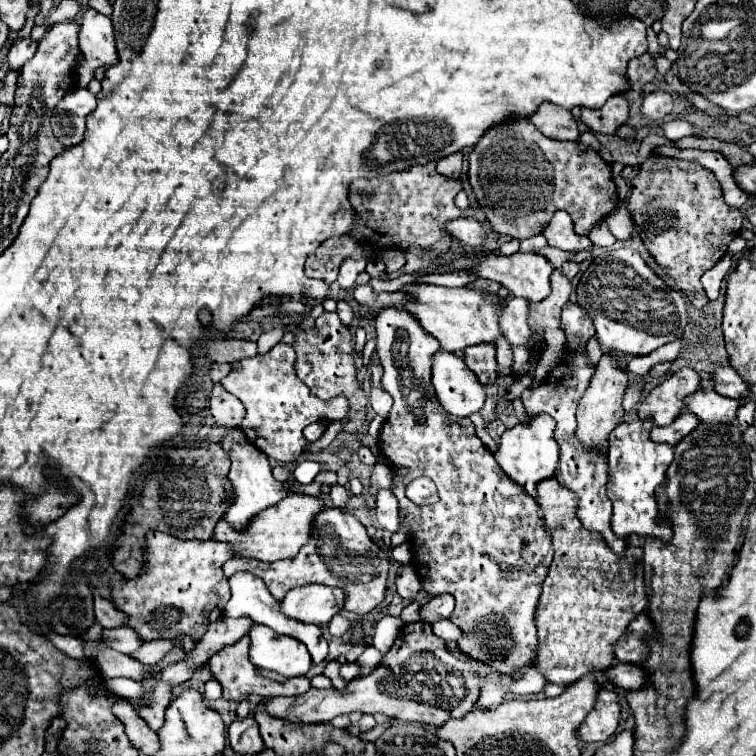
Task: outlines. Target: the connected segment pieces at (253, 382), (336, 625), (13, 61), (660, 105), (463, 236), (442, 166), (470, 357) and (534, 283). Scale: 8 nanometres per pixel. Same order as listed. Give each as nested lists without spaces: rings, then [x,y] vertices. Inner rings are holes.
[[[277,343],[269,353],[255,355],[231,363],[231,373],[221,385],[233,393],[245,405],[245,417],[237,425],[249,443],[261,449],[271,461],[295,463],[299,455],[309,447],[309,441],[301,435],[303,427],[315,421],[341,421],[349,413],[343,397],[331,399],[329,403],[309,395],[309,389],[295,375],[295,351],[291,345]]]
[[[335,615],[333,623],[329,623],[329,633],[335,635],[335,637],[341,637],[341,635],[345,635],[349,631],[349,627],[351,627],[349,619],[345,619],[343,615]]]
[[[19,37],[11,49],[9,49],[9,67],[11,69],[21,69],[37,51],[37,41],[33,41],[31,37]]]
[[[655,91],[655,93],[647,95],[641,103],[643,117],[647,117],[651,121],[665,119],[671,113],[671,109],[673,109],[673,97],[663,91]]]
[[[471,217],[453,219],[443,225],[443,231],[447,231],[451,237],[459,239],[465,245],[471,245],[471,247],[483,245],[483,227],[481,227],[481,223],[477,223]]]
[[[453,153],[449,157],[443,157],[437,161],[437,171],[447,177],[459,179],[461,175],[461,163],[463,163],[463,153]]]
[[[481,343],[465,349],[467,367],[477,375],[481,385],[493,385],[497,379],[497,361],[495,361],[495,345]]]
[[[517,253],[511,257],[489,255],[475,267],[479,278],[495,281],[513,297],[523,297],[529,303],[539,303],[551,293],[549,271],[553,271],[553,265],[535,253]]]

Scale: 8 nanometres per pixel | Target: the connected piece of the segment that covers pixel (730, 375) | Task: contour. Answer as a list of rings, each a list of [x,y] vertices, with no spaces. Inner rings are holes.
[[[717,367],[713,375],[713,383],[715,383],[715,391],[723,397],[743,399],[749,393],[747,383],[733,367]]]

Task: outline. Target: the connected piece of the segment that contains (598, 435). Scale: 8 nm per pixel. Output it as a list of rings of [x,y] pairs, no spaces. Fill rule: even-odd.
[[[605,353],[595,367],[595,375],[591,377],[587,391],[577,403],[577,439],[585,447],[605,447],[609,433],[617,427],[617,423],[623,421],[623,415],[625,415],[623,393],[625,393],[627,381],[629,377],[625,373],[625,367],[619,361],[615,361],[609,353]]]

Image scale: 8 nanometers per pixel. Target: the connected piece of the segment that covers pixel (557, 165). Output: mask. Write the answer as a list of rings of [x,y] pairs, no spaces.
[[[529,119],[489,129],[469,155],[471,185],[491,227],[515,239],[539,235],[555,211],[567,211],[577,235],[589,235],[619,203],[611,165],[575,141],[545,137]]]

